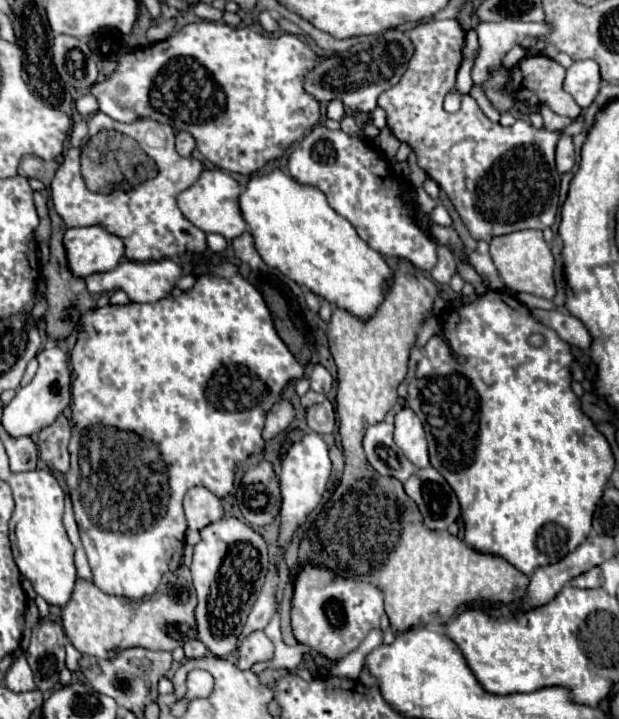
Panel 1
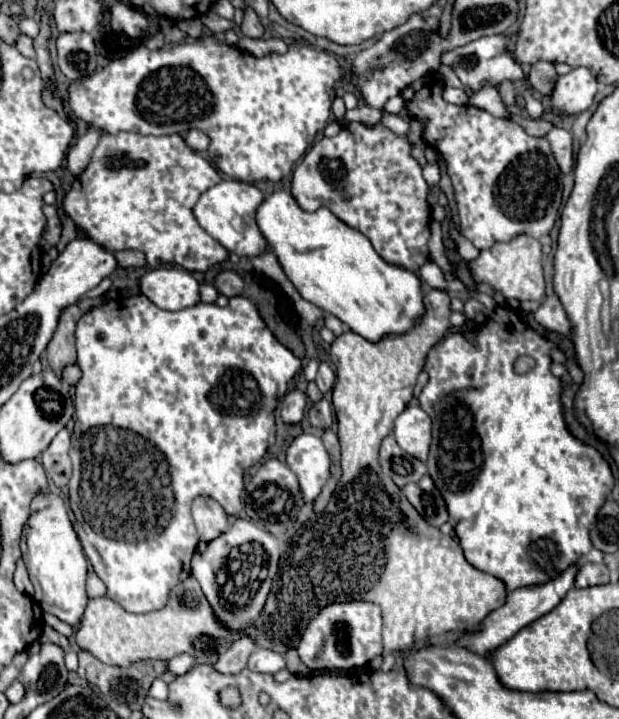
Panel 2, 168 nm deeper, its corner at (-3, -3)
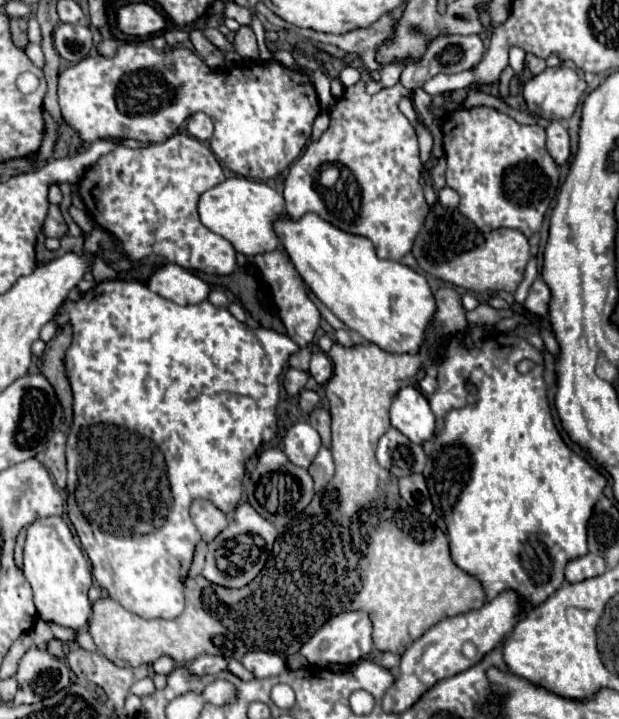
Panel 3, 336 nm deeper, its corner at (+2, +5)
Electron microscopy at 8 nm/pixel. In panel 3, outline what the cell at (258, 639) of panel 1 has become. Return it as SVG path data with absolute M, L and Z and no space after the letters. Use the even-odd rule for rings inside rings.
M252 651L246 653L242 659L242 665L256 677L256 679L266 679L280 675L286 669L286 661L274 653L264 653L264 651Z

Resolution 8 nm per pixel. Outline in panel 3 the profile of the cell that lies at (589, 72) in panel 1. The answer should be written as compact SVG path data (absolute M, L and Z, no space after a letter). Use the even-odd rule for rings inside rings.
M560 65L554 69L546 67L540 75L534 75L530 81L524 83L524 101L526 101L528 109L538 117L544 117L550 121L568 119L576 111L584 89L586 89L586 81L582 79L582 75L576 69L566 67L566 65Z

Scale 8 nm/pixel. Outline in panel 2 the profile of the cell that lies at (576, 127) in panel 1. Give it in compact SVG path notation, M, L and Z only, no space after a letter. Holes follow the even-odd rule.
M553 127L547 135L553 155L561 167L561 173L569 173L573 169L573 149L571 149L571 133L559 127Z

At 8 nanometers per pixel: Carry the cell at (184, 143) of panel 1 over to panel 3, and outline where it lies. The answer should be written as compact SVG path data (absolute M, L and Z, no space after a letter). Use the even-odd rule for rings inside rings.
M194 113L188 119L188 133L200 141L208 141L212 137L212 119L206 113Z

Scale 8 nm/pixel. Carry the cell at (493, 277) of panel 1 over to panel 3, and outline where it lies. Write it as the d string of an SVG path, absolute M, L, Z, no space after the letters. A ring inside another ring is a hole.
M444 187L438 191L438 201L444 205L444 207L450 207L450 209L456 209L458 207L458 193L450 187Z

